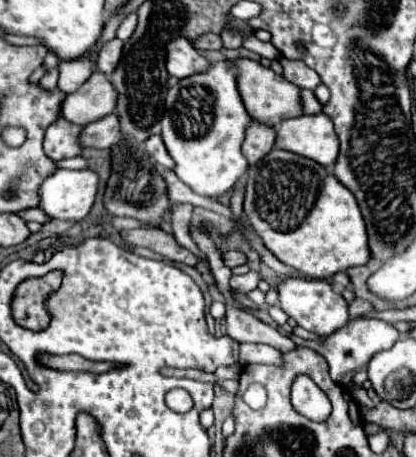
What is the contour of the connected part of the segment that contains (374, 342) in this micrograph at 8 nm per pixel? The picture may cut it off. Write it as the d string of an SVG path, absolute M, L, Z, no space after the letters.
M358 317L358 319L348 321L348 325L338 329L334 335L330 335L326 339L326 343L319 344L317 341L304 340L295 335L288 335L288 338L294 341L296 345L310 347L318 351L328 361L328 365L330 365L330 377L334 381L340 381L344 373L366 367L368 361L374 357L374 353L390 349L394 345L394 341L400 339L400 333L390 323L386 323L386 321Z

